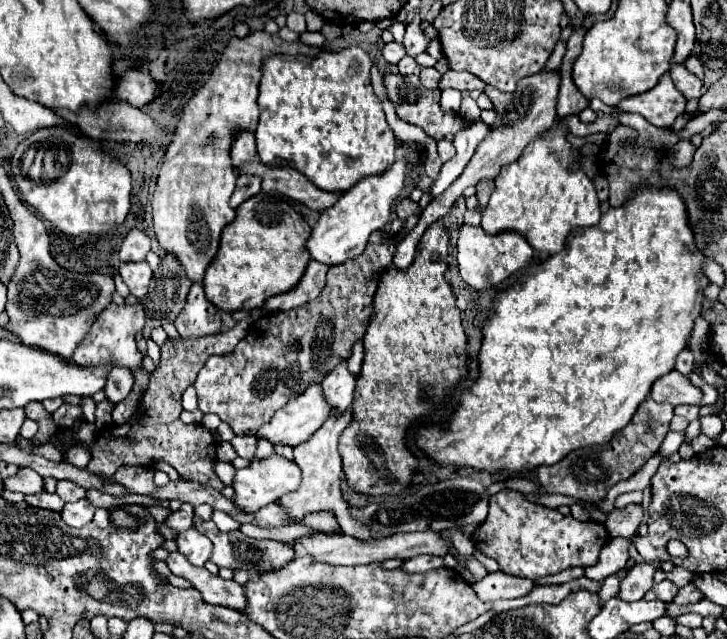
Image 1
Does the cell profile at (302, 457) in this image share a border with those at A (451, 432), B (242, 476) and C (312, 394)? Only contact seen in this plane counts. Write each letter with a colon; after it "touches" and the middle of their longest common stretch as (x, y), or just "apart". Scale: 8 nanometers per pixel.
A: apart
B: touches (300, 481)
C: touches (315, 430)

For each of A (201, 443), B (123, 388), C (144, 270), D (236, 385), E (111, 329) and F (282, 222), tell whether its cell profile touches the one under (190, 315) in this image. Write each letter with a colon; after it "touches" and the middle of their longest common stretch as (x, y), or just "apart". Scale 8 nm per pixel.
A: touches (201, 338)
B: apart
C: apart
D: apart
E: apart
F: touches (207, 298)

